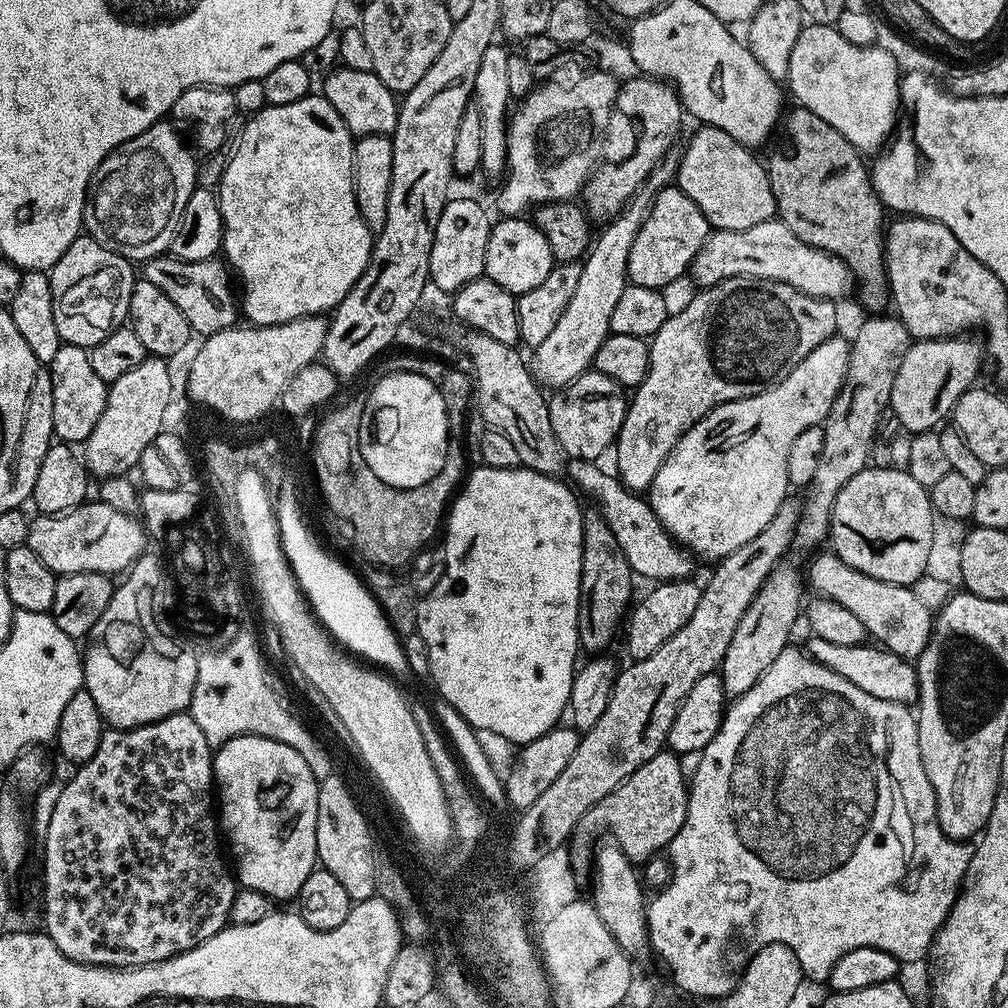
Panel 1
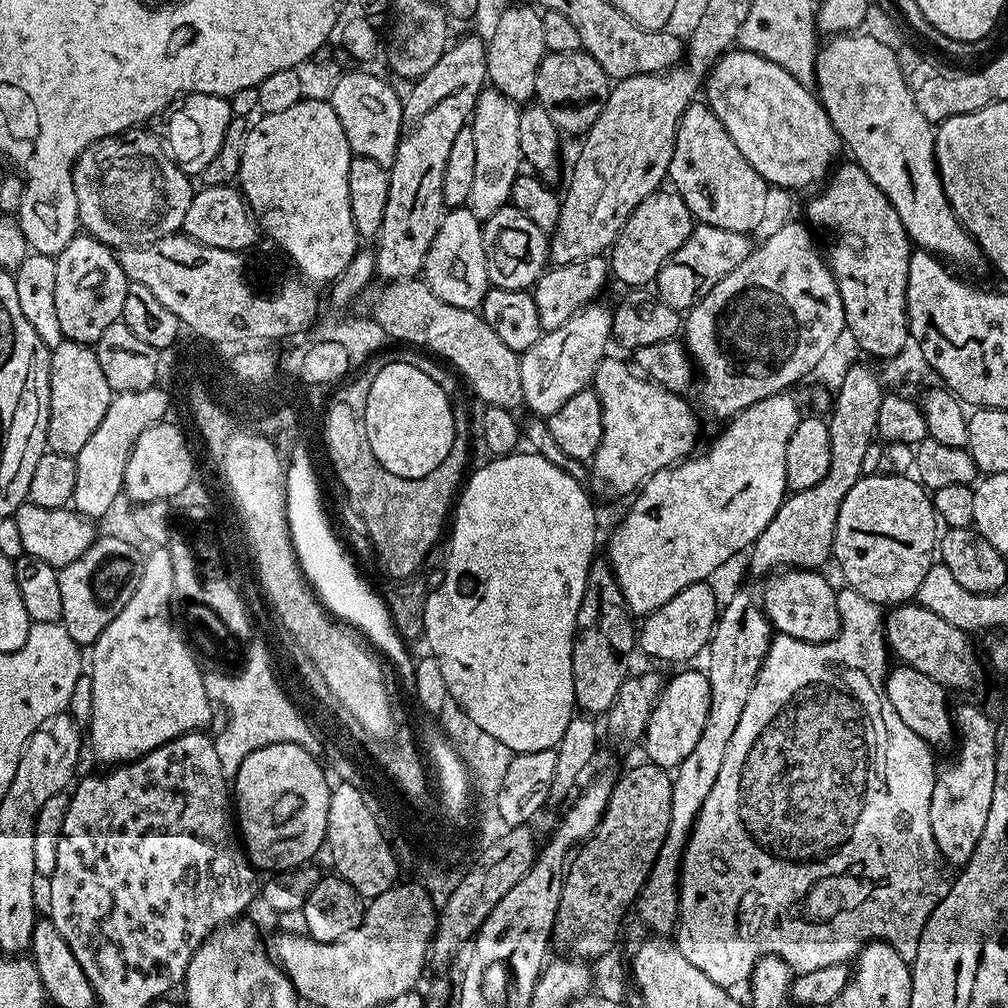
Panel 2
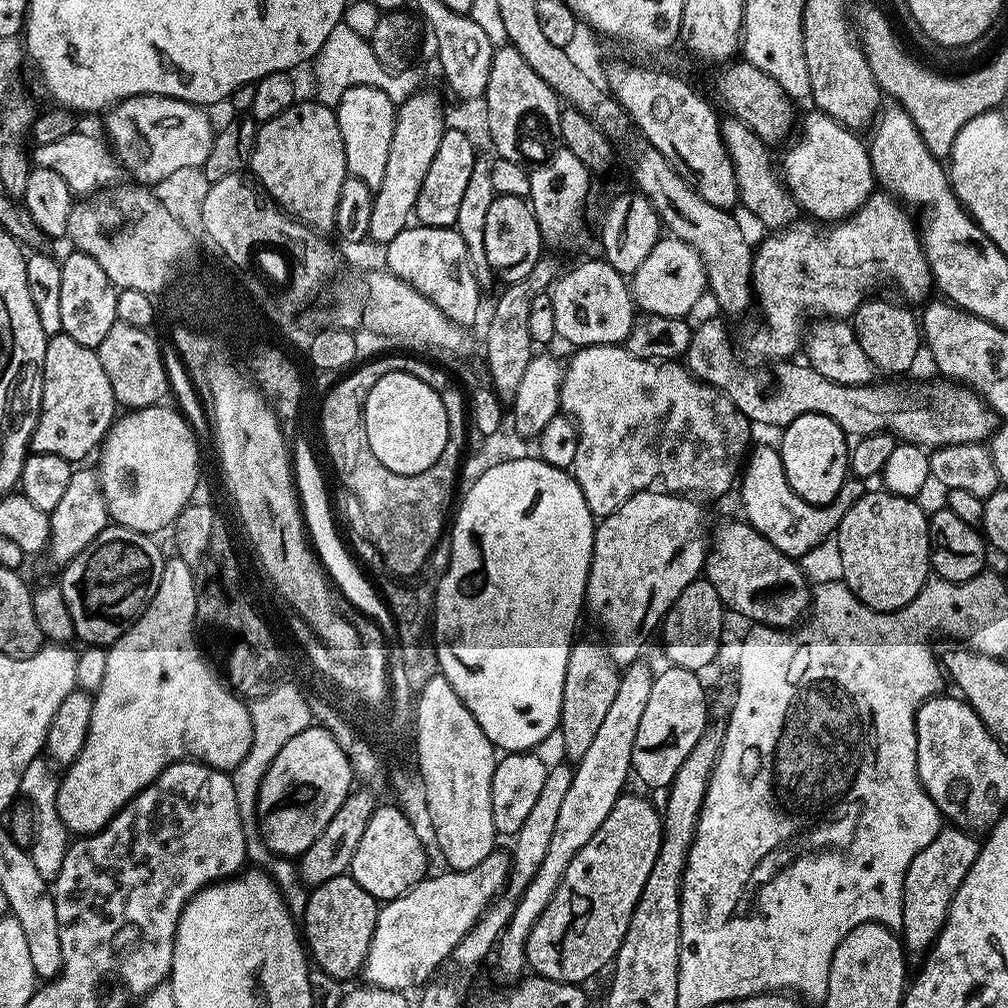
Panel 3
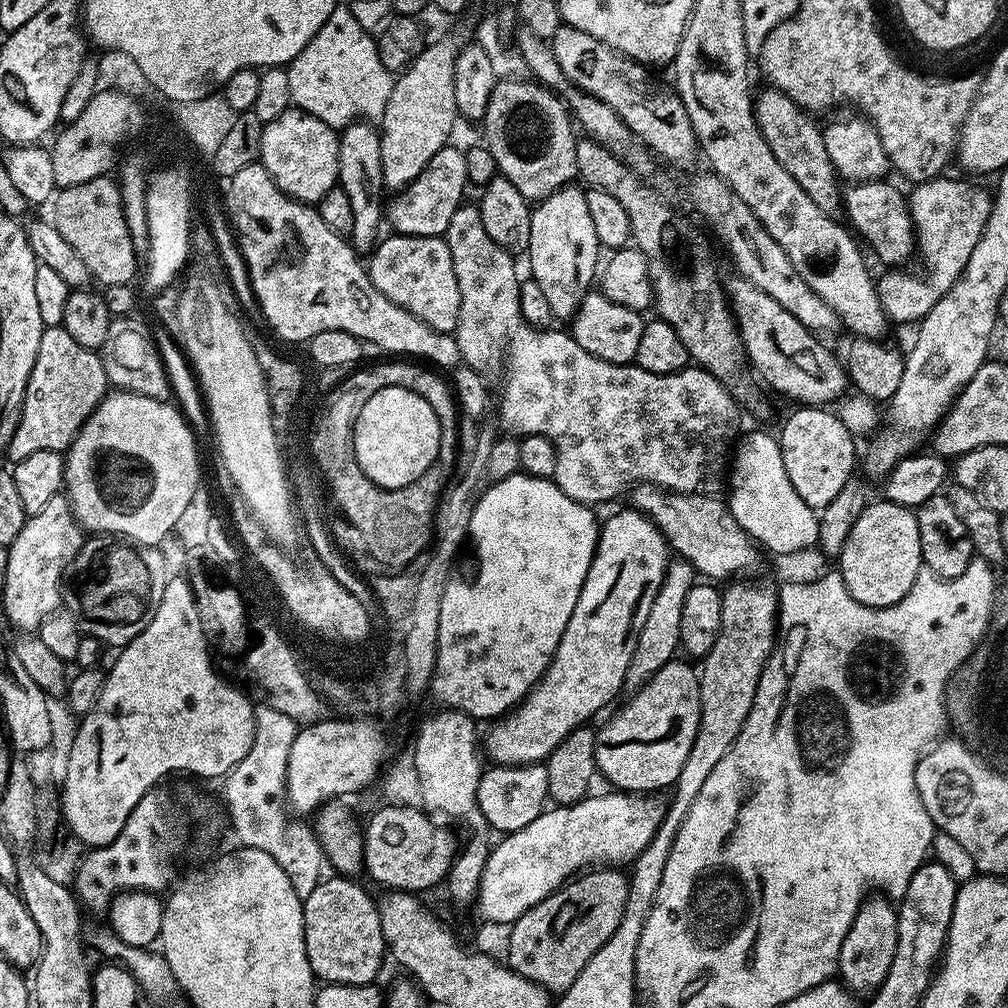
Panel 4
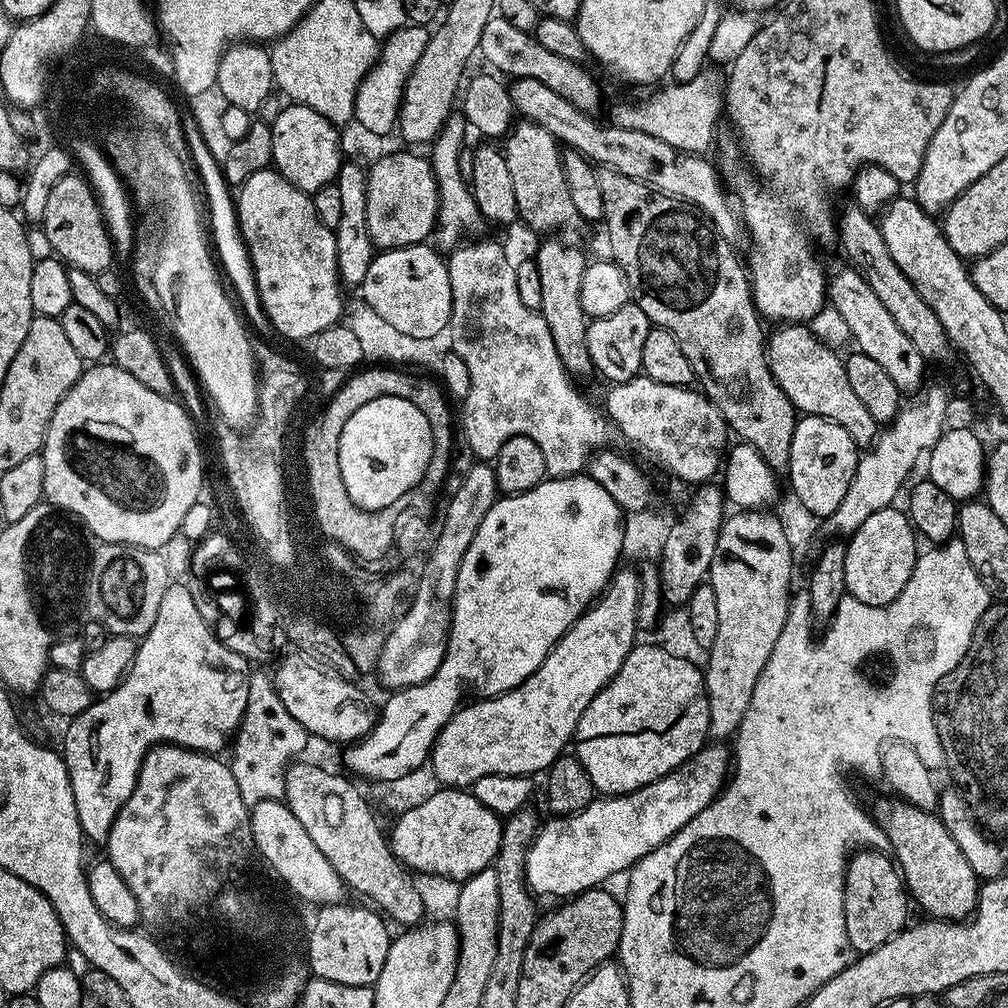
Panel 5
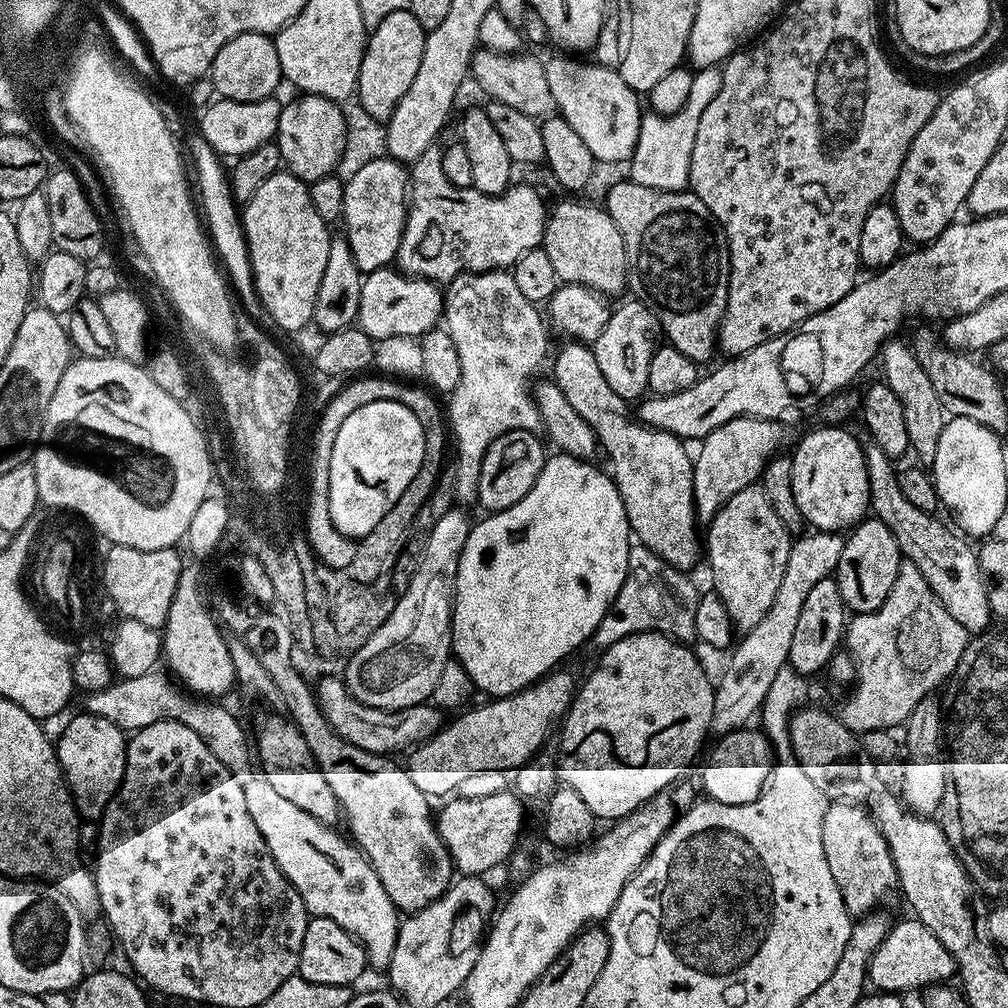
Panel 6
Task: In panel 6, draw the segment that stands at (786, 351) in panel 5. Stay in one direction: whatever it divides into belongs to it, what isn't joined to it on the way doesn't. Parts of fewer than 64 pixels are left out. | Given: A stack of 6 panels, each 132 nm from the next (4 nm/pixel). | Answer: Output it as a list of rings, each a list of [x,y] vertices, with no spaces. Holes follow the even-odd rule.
[[[871,442],[865,443],[863,450],[864,461],[866,462],[866,474],[870,482],[870,508],[874,513],[875,519],[881,520],[890,530],[890,534],[894,534],[894,538],[900,547],[901,557],[907,563],[918,566],[922,578],[926,578],[930,590],[938,598],[938,602],[942,602],[946,614],[950,614],[950,618],[954,618],[954,622],[958,622],[958,626],[962,626],[970,634],[983,632],[985,628],[993,623],[994,617],[992,607],[988,601],[988,584],[984,581],[984,575],[976,557],[977,549],[975,547],[971,548],[968,545],[971,543],[963,535],[957,534],[951,527],[948,529],[939,520],[939,515],[927,512],[926,510],[918,510],[918,506],[913,506],[904,497],[900,489],[898,468],[892,465],[895,464],[893,457],[882,454],[882,450],[878,450],[878,446]]]

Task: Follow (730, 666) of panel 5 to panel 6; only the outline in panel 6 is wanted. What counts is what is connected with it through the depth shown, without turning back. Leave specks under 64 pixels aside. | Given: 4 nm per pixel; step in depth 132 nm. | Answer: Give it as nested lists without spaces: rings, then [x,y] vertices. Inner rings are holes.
[[[753,486],[738,490],[730,502],[726,502],[718,510],[718,514],[707,525],[706,532],[706,564],[712,567],[714,591],[726,606],[733,625],[741,633],[749,632],[770,610],[770,602],[774,602],[774,594],[778,594],[778,586],[782,582],[782,570],[786,570],[786,558],[792,549],[790,534],[782,526],[770,498],[766,498],[763,487]]]

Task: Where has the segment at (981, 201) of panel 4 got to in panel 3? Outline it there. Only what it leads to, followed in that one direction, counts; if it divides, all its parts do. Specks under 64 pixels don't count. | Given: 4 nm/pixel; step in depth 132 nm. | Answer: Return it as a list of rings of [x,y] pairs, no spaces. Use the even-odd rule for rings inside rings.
[[[876,190],[873,191],[871,198],[868,199],[857,212],[852,213],[851,216],[839,222],[833,223],[831,226],[821,226],[816,222],[807,222],[808,224],[793,222],[786,228],[781,228],[768,234],[768,237],[761,242],[760,248],[758,244],[752,257],[752,290],[754,293],[754,300],[757,305],[760,303],[760,312],[764,315],[764,328],[758,329],[756,337],[752,340],[753,346],[756,347],[757,354],[760,356],[769,356],[767,359],[772,362],[784,362],[789,358],[795,357],[792,355],[794,355],[799,348],[801,351],[802,348],[802,337],[806,332],[806,323],[804,324],[804,319],[806,319],[807,316],[812,316],[811,318],[851,317],[869,295],[868,288],[874,287],[875,284],[893,284],[893,286],[905,296],[905,298],[903,297],[905,301],[927,301],[929,299],[928,291],[933,291],[934,288],[932,271],[924,257],[924,246],[920,242],[920,234],[917,225],[914,223],[913,217],[911,220],[908,215],[910,215],[910,212],[905,205],[897,202],[893,197],[889,196],[887,192]]]

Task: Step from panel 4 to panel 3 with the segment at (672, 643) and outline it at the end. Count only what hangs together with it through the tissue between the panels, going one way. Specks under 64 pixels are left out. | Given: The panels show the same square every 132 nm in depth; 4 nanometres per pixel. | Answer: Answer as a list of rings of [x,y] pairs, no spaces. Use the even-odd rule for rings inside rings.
[[[644,662],[629,664],[623,669],[618,682],[618,695],[614,698],[610,710],[606,713],[606,719],[602,721],[602,727],[598,729],[598,735],[594,743],[582,754],[580,760],[575,761],[570,790],[562,802],[558,823],[554,825],[554,838],[550,838],[550,850],[546,850],[546,858],[542,858],[542,866],[538,866],[538,874],[530,878],[530,886],[522,894],[510,922],[505,926],[504,933],[500,936],[500,942],[494,949],[494,960],[500,967],[504,976],[519,977],[520,971],[525,971],[526,938],[530,938],[530,930],[534,922],[550,906],[550,898],[558,890],[562,882],[562,874],[566,874],[566,866],[594,838],[598,826],[606,822],[606,814],[614,810],[614,802],[625,791],[624,783],[632,772],[632,751],[634,750],[634,738],[638,738],[638,726],[642,722],[642,714],[646,711],[646,702],[650,698],[650,686],[654,679],[653,669],[648,669]]]

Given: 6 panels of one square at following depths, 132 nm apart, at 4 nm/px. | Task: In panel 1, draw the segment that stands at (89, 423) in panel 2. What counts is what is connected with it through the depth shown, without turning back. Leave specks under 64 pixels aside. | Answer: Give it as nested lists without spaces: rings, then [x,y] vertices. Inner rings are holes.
[[[61,343],[50,365],[52,377],[52,431],[57,441],[73,446],[83,445],[90,438],[102,410],[106,410],[108,385],[98,378],[94,366],[90,366],[89,349]]]

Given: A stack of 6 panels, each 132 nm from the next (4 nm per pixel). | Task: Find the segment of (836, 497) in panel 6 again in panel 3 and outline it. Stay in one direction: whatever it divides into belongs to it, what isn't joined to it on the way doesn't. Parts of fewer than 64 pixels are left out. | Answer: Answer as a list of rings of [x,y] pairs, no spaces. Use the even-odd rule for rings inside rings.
[[[802,414],[802,418],[794,418],[794,422],[782,429],[779,436],[782,469],[785,470],[786,482],[792,487],[794,494],[800,495],[810,504],[830,504],[842,489],[844,480],[850,476],[850,440],[844,435],[838,422],[822,414]]]

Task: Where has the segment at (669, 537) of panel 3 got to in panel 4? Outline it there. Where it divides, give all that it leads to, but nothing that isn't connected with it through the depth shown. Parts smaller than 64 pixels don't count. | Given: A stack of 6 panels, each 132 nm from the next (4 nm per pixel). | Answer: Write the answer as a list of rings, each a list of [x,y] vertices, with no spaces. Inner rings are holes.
[[[625,506],[621,512],[616,512],[608,521],[601,523],[598,528],[596,537],[596,553],[590,562],[590,570],[586,574],[586,582],[582,582],[582,590],[578,594],[578,602],[574,602],[574,614],[570,614],[570,622],[566,622],[566,630],[562,630],[562,638],[556,647],[556,653],[552,656],[551,662],[548,664],[548,669],[544,675],[540,677],[533,688],[528,691],[527,696],[512,709],[511,712],[499,717],[491,725],[492,728],[488,733],[483,733],[482,748],[493,765],[497,764],[539,764],[547,761],[548,756],[558,746],[558,742],[562,742],[562,738],[566,738],[566,734],[570,734],[576,728],[585,727],[589,723],[595,712],[600,712],[619,692],[624,688],[624,679],[626,678],[626,670],[630,666],[630,658],[634,658],[634,646],[638,646],[638,634],[642,634],[642,626],[646,622],[647,616],[650,615],[650,605],[654,603],[655,596],[658,595],[658,590],[662,586],[662,578],[668,569],[668,561],[670,559],[670,549],[668,541],[664,539],[664,535],[657,530],[654,522],[649,520],[647,516],[636,511],[631,506]]]

